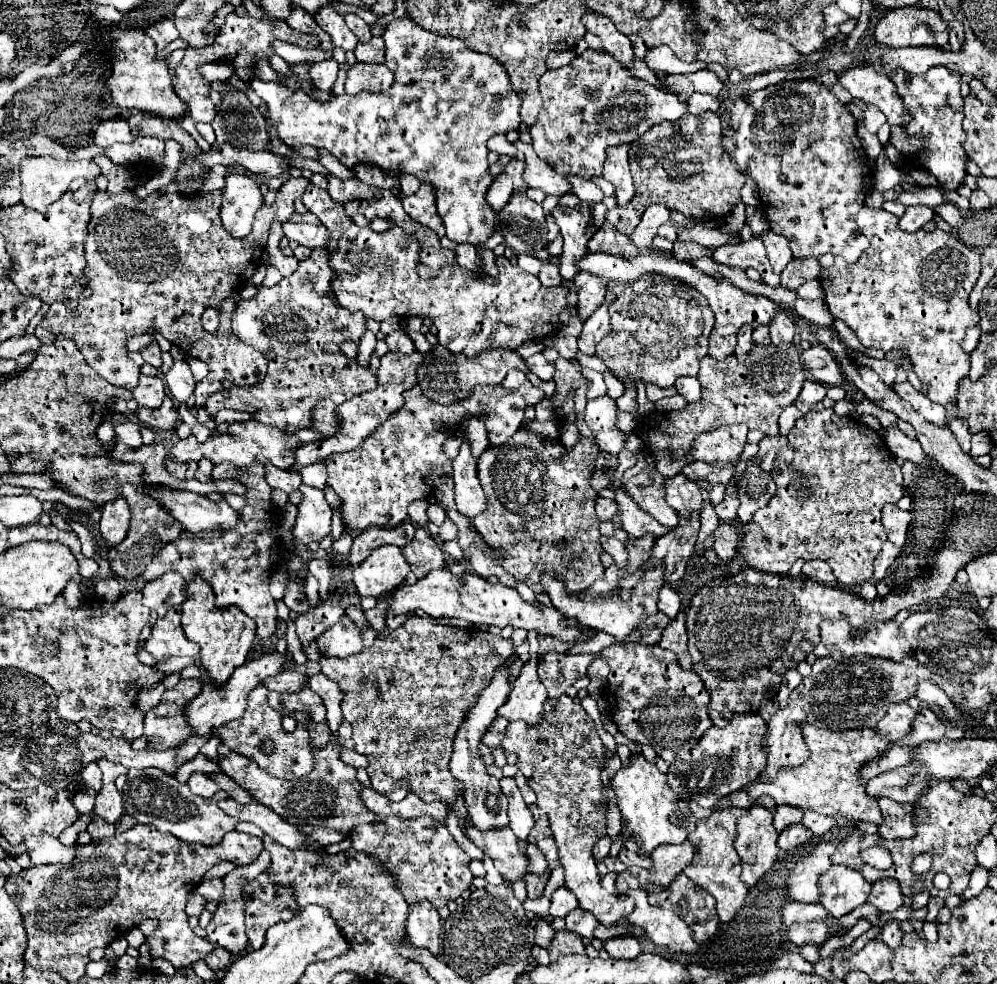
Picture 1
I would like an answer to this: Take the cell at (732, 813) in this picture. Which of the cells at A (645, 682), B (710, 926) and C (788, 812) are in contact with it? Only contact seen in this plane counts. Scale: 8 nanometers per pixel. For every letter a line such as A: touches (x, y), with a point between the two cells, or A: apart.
A: apart
B: touches (706, 890)
C: apart

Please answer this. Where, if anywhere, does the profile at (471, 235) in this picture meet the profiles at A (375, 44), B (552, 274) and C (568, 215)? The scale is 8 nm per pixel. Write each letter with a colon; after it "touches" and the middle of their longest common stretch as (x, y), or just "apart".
A: touches (384, 48)
B: apart
C: apart

